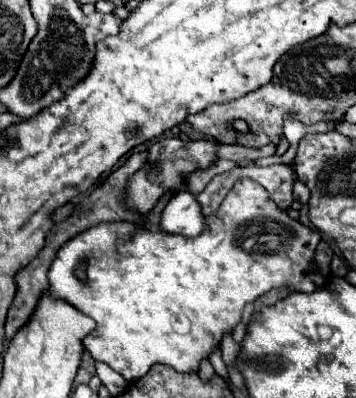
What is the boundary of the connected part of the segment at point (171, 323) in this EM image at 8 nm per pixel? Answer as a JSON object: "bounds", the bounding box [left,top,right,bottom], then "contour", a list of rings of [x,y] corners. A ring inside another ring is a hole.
{"bounds":[48,178,326,382],"contour":[[[242,178],[242,180],[238,180],[234,184],[234,188],[230,190],[230,194],[222,202],[222,206],[212,216],[208,216],[208,230],[202,232],[196,238],[186,238],[186,236],[176,236],[176,234],[164,234],[160,230],[152,232],[152,230],[148,230],[144,226],[142,228],[136,226],[134,222],[100,222],[100,224],[96,224],[96,226],[92,226],[92,228],[76,234],[74,238],[70,238],[58,250],[58,256],[56,256],[56,260],[52,262],[52,266],[48,270],[48,282],[50,282],[48,294],[54,300],[68,302],[70,306],[74,306],[76,310],[80,310],[82,314],[86,314],[92,320],[96,320],[96,328],[88,336],[84,336],[84,340],[82,340],[84,348],[92,354],[94,360],[106,362],[112,370],[116,370],[118,374],[122,374],[128,382],[134,382],[140,376],[144,376],[150,370],[152,364],[166,364],[166,366],[172,366],[174,370],[178,370],[178,372],[188,372],[188,370],[198,370],[200,360],[206,358],[212,352],[212,348],[220,344],[222,334],[230,332],[240,322],[242,310],[244,310],[244,306],[248,302],[254,302],[256,298],[260,298],[268,290],[280,288],[280,286],[290,286],[290,288],[300,290],[300,292],[314,292],[316,288],[324,286],[326,278],[318,276],[318,272],[314,272],[314,268],[312,268],[312,258],[314,258],[314,250],[316,250],[318,242],[320,242],[320,234],[318,232],[312,232],[310,228],[306,228],[298,220],[292,220],[286,212],[278,210],[276,204],[270,200],[268,192],[258,182]],[[78,266],[84,266],[86,280],[82,280],[82,278],[76,276],[76,268]]]}

